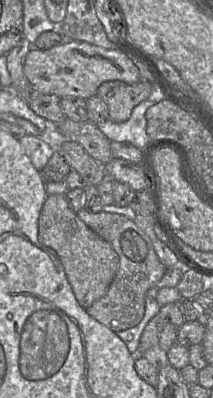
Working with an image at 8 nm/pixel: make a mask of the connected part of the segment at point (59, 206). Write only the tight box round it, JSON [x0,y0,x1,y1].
[38,194,118,309]

